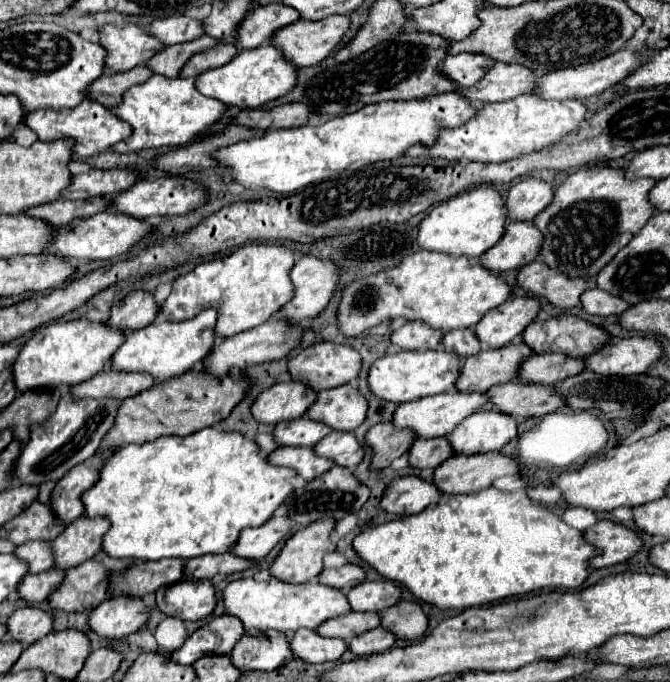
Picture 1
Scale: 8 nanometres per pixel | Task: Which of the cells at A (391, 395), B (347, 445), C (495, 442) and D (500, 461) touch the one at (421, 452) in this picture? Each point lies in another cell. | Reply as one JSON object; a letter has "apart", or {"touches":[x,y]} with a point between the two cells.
{"A":"apart","B":"apart","C":{"touches":[451,445]},"D":{"touches":[445,460]}}

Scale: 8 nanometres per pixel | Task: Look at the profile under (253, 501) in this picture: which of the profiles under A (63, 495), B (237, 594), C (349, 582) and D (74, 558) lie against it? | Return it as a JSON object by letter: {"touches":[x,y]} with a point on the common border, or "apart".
{"A":{"touches":[95,482]},"B":"apart","C":"apart","D":{"touches":[108,525]}}

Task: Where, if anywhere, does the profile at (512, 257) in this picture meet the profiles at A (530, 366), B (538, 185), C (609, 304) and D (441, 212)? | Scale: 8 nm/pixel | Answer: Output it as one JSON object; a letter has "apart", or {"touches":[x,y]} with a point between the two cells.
{"A":"apart","B":{"touches":[521,220]},"C":"apart","D":{"touches":[497,242]}}

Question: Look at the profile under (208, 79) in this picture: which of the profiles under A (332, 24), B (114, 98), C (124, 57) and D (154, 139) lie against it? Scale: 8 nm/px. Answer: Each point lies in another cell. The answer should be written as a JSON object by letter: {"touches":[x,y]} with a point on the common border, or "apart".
{"A":{"touches":[283,55]},"B":"apart","C":"apart","D":{"touches":[207,95]}}

